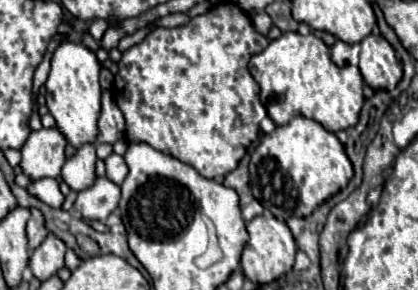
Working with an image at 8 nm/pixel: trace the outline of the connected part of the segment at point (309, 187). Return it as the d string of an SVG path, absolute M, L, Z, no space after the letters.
M294 117L290 123L262 135L250 159L252 195L276 219L310 215L320 203L342 191L352 177L352 163L338 137L306 117Z

